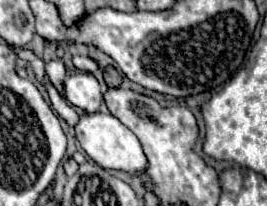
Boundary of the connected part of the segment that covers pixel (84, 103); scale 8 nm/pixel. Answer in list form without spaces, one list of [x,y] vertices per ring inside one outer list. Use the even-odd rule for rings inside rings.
[[[73,73],[65,79],[65,97],[67,101],[81,109],[83,113],[97,113],[103,101],[97,79],[91,73]]]

